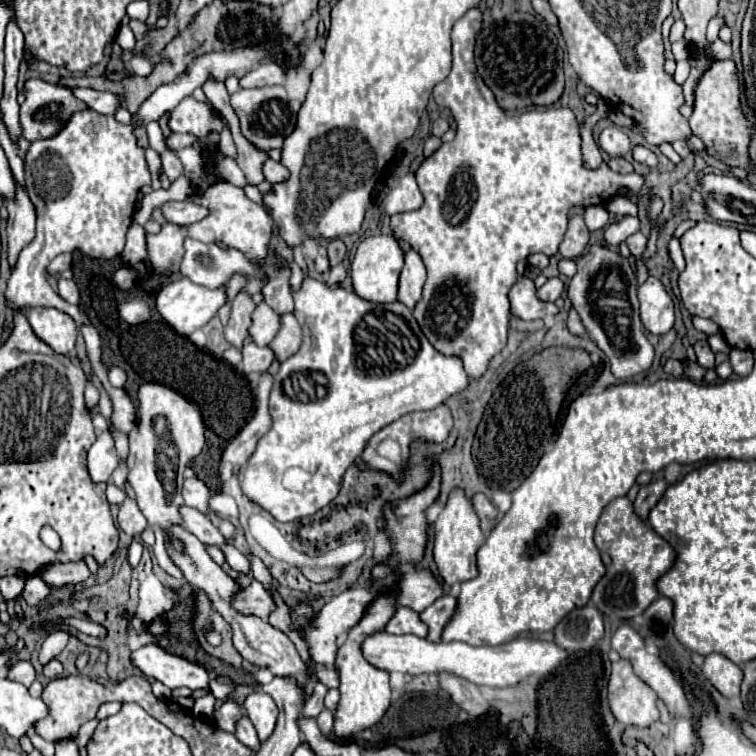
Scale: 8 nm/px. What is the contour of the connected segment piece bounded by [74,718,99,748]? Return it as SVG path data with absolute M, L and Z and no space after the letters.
M94 718L80 727L78 734L74 739L78 747L86 748L88 742L90 741L90 738L92 738L92 734L94 733L98 722L99 721Z

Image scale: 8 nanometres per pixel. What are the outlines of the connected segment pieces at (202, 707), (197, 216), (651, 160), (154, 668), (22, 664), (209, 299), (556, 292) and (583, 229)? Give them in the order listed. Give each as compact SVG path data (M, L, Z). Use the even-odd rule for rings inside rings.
M204 696L204 698L196 700L196 706L194 706L196 716L210 718L210 716L212 716L212 710L214 710L214 702L216 702L216 698L214 698L214 696Z
M166 202L160 206L160 210L172 224L192 224L206 216L206 208L194 202Z
M634 146L632 148L632 156L634 156L634 160L638 160L639 163L648 166L648 168L654 168L658 164L656 154L646 146Z
M146 644L132 652L132 664L148 678L156 678L168 688L208 688L208 672L204 666L186 660L184 656L172 654L156 644Z
M18 660L16 664L12 664L8 668L8 678L10 680L16 680L24 686L30 686L34 680L36 680L36 672L34 672L34 666L26 660Z
M180 278L180 280L170 282L168 286L164 286L158 292L158 296L156 296L156 310L178 334L188 336L194 330L198 330L200 326L204 326L218 312L218 308L224 302L226 302L226 288L210 290L210 288L204 288L204 286L198 286L198 284L190 282L188 278Z
M550 278L550 280L538 290L538 298L540 298L542 302L556 302L556 300L560 298L562 290L564 290L564 284L562 284L558 278Z
M580 214L572 216L568 230L564 234L564 258L580 256L588 246L588 236L590 236L590 230L588 230L584 218Z

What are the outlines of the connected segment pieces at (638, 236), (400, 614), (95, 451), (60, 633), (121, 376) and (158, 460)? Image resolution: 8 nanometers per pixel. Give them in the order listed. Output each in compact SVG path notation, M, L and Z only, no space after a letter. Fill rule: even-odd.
M636 232L636 234L632 234L628 240L626 240L626 244L628 244L628 248L630 248L630 252L632 252L632 256L642 256L642 252L644 252L644 246L646 246L646 238L644 238L644 234L642 232Z
M398 606L392 620L386 624L388 634L428 634L428 626L420 620L420 614L412 608Z
M108 430L96 436L96 442L88 450L88 472L94 482L108 482L118 466L118 454Z
M57 630L54 633L50 633L42 643L39 652L40 664L44 666L44 664L47 664L52 658L56 658L61 652L59 649L66 646L69 638L70 635L63 630ZM44 652L48 654L44 654Z
M112 366L112 368L108 370L108 379L114 387L123 389L127 376L123 369L117 366Z
M146 382L138 390L138 424L130 430L130 452L128 452L128 482L136 492L138 506L148 522L158 524L160 528L168 528L170 524L180 524L178 508L182 504L182 482L186 464L196 458L204 448L204 420L200 408L180 396L178 392L156 384ZM162 414L168 420L168 436L172 440L172 450L160 448L160 436L154 432L154 416Z

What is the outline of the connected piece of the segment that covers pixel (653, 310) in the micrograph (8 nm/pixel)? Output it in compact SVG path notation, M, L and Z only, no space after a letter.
M648 278L638 288L640 318L648 332L666 334L674 326L674 304L658 278Z

